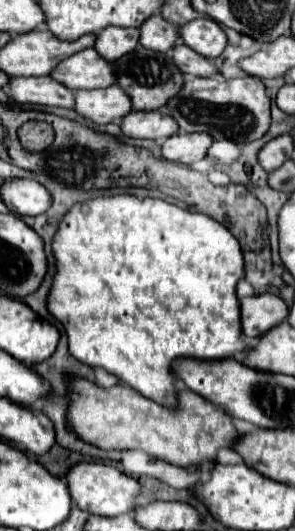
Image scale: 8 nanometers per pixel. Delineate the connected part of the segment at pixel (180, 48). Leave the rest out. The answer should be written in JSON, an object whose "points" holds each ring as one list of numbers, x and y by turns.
{"points":[[177,42,173,46,173,62,187,76,211,76,211,74,217,74,217,70,215,70,211,60,207,60,201,54,195,54,183,42]]}

